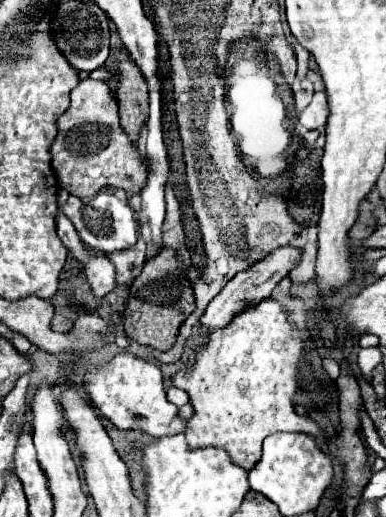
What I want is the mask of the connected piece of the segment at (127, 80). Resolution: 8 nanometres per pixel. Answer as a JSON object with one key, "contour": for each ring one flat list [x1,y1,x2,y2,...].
{"contour":[[125,48,115,50,115,76,119,80,119,88,115,92,119,102,119,116,121,126,129,134,133,142,139,138,139,128,145,124,149,114,149,96,147,96,147,82,131,60]]}

